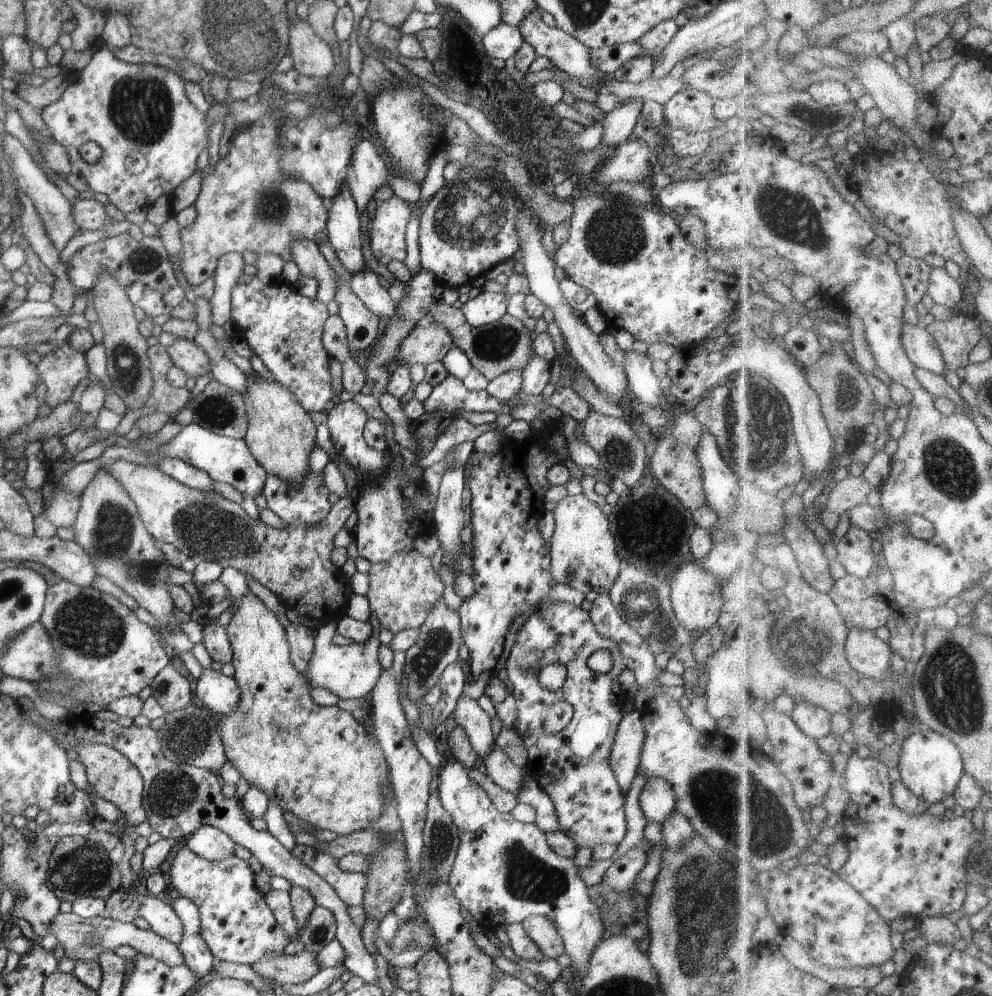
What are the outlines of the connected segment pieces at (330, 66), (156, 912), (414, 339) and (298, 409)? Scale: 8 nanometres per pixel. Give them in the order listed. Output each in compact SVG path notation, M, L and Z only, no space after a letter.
M297 17L291 21L288 39L293 69L300 74L326 80L336 70L331 46L314 34L314 30L304 20Z
M116 890L106 898L101 916L124 923L132 923L135 918L142 917L158 936L176 945L182 941L182 922L172 906L150 894L142 896L132 890L124 894L122 890Z
M435 321L417 325L402 340L396 360L400 365L412 366L439 362L453 347L450 334Z
M261 376L249 378L248 388L244 394L244 405L248 416L248 429L244 441L252 452L253 458L265 469L270 476L278 476L284 482L302 482L308 472L311 471L309 457L316 446L317 424L315 424L308 412L296 402L296 398L279 383L269 382Z

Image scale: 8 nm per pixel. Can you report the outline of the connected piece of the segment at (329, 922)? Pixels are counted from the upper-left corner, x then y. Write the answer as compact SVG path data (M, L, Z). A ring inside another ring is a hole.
M316 906L308 914L308 922L299 934L299 940L305 944L305 950L318 953L335 939L336 930L334 914L322 906Z

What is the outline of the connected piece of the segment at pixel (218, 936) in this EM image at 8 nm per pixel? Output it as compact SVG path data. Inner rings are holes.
M186 846L176 852L170 866L168 884L170 889L176 889L181 897L190 900L199 911L202 932L200 935L214 959L252 967L265 956L282 955L291 940L276 922L272 910L268 907L264 895L255 886L255 876L247 861L237 858L235 854L224 860L210 861L197 856Z

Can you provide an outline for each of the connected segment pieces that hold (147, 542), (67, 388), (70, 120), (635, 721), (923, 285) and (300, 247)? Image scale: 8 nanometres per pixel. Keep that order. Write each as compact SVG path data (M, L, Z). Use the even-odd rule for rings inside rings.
M108 467L100 468L88 488L80 496L80 508L74 526L74 541L84 548L98 572L98 577L108 578L128 596L154 615L157 630L162 632L164 641L175 653L191 652L192 642L176 626L174 604L168 593L169 565L155 539L148 533L138 514L136 504L128 492L114 482L108 474Z
M67 339L60 347L42 356L36 370L46 386L44 404L52 408L70 401L80 382L92 377L84 354L74 350Z
M101 40L92 49L92 58L87 66L82 70L68 73L68 86L66 90L62 92L60 100L56 100L53 104L44 108L41 113L46 126L48 126L48 136L51 136L56 140L56 143L62 144L66 150L68 150L68 158L72 164L74 164L74 170L76 173L80 173L86 179L90 190L105 194L109 199L110 203L114 205L120 212L128 214L136 210L137 208L148 208L160 198L160 196L170 197L173 191L184 182L188 180L194 172L196 172L196 163L199 154L204 148L208 148L209 145L209 134L210 127L206 125L206 113L202 114L192 102L186 96L185 81L179 76L178 73L170 70L167 67L158 66L156 63L150 64L130 64L118 60L112 52L110 52L109 45ZM86 142L94 142L102 149L102 156L98 162L94 164L88 164L86 160L80 156L79 148Z
M634 710L618 724L616 737L610 752L609 762L621 792L628 794L628 788L636 776L645 732L642 724L642 711Z
M904 254L898 262L909 303L916 309L917 304L922 303L924 296L929 294L934 268L926 260L907 254Z
M300 238L292 240L290 248L292 248L292 261L300 268L301 276L316 278L318 282L316 299L326 306L329 302L333 303L338 286L336 273L320 252L319 245L312 240Z

